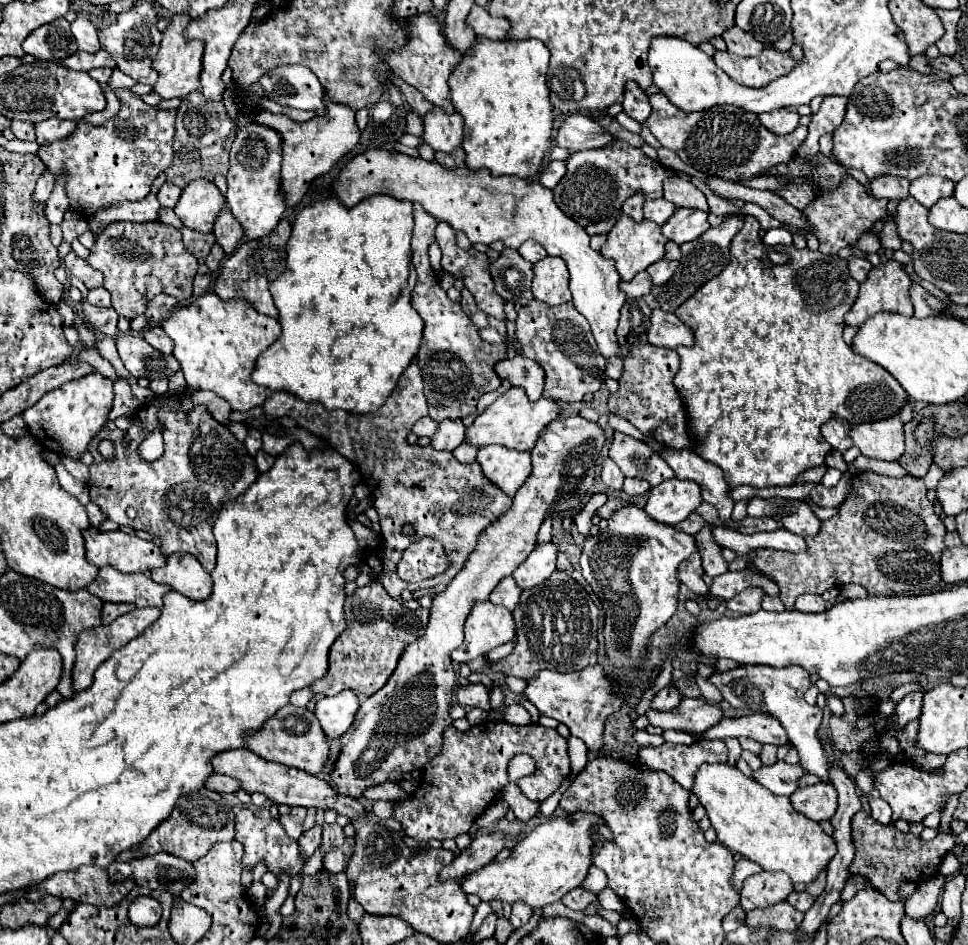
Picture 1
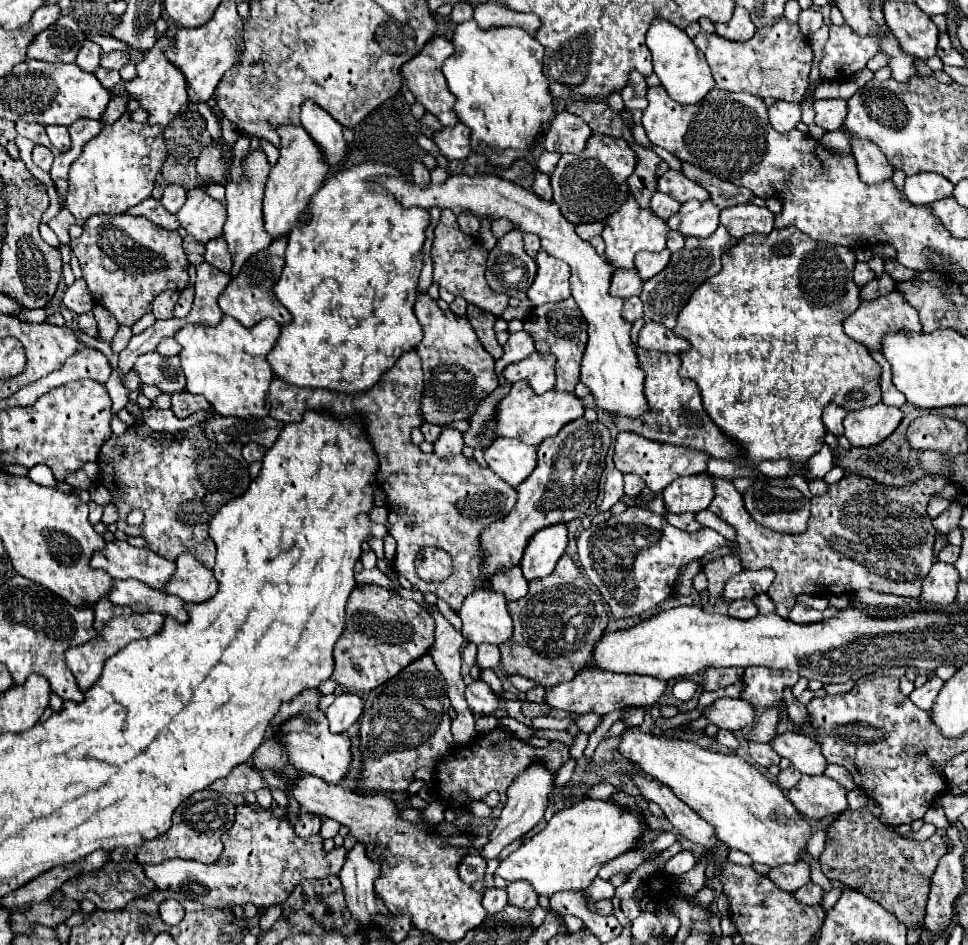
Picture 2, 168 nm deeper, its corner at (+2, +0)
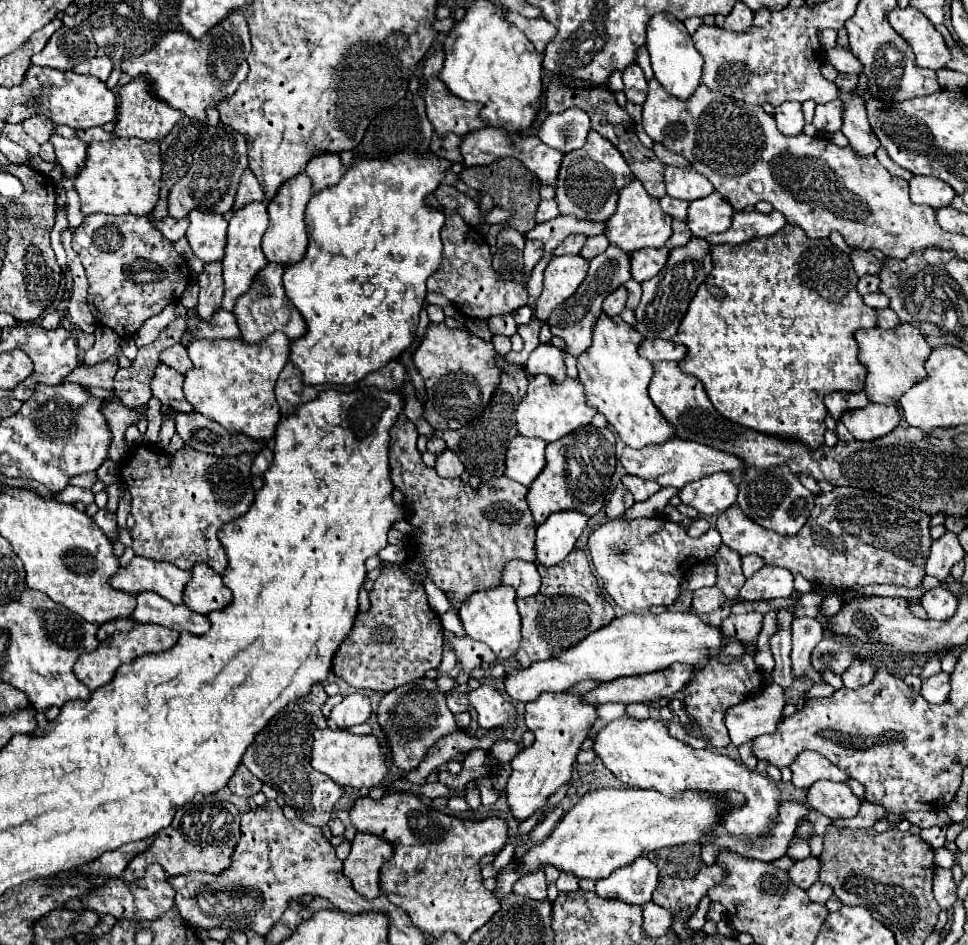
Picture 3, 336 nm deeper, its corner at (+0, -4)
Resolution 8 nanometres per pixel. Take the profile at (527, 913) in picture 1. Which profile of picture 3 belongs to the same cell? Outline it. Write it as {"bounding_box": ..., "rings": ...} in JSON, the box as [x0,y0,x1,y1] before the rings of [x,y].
{"bounding_box":[514,869,546,899],"rings":[[[538,869],[534,873],[526,873],[522,875],[516,883],[514,883],[514,893],[522,895],[522,897],[530,897],[530,899],[546,899],[546,877],[544,871]]]}

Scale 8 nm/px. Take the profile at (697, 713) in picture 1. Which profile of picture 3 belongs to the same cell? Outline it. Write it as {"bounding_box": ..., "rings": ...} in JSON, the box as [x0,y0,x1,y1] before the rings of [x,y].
{"bounding_box":[726,683,784,747],"rings":[[[770,683],[754,699],[730,707],[726,713],[726,727],[730,731],[732,745],[740,747],[758,735],[776,733],[776,727],[782,721],[784,705],[784,689],[778,683]]]}

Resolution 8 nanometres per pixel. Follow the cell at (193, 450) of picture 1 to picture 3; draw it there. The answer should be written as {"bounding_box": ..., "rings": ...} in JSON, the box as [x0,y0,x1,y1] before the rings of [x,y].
{"bounding_box":[120,445,256,575],"rings":[[[136,445],[128,451],[128,457],[120,465],[122,485],[132,493],[132,515],[136,525],[132,527],[134,539],[134,553],[154,559],[154,561],[168,561],[180,569],[190,571],[196,563],[208,563],[218,575],[226,571],[228,557],[218,541],[218,531],[222,525],[246,515],[254,501],[254,487],[252,487],[252,461],[256,453],[242,453],[236,457],[214,457],[208,453],[194,451],[190,447],[182,447],[176,455],[168,455],[158,451],[152,445]]]}

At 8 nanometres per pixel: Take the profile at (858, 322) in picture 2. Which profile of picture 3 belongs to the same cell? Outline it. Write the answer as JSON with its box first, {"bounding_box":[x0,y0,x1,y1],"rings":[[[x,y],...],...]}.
{"bounding_box":[856,323,930,405],"rings":[[[900,323],[896,329],[860,329],[856,331],[858,341],[858,359],[866,365],[868,375],[864,381],[864,391],[872,403],[898,405],[902,393],[906,393],[916,381],[926,377],[926,357],[930,355],[930,347],[924,335],[908,323]]]}

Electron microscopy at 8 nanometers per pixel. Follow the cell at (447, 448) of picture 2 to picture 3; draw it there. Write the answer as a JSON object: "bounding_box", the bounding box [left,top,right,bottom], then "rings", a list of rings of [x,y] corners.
{"bounding_box":[436,451,464,477],"rings":[[[444,451],[436,457],[436,471],[440,477],[460,477],[464,473],[464,465],[452,451]]]}

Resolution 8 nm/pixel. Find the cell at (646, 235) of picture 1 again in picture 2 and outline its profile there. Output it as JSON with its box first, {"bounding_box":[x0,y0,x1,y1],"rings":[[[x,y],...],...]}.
{"bounding_box":[604,197,668,269],"rings":[[[628,197],[626,203],[604,221],[604,243],[606,251],[604,257],[616,267],[616,269],[634,269],[634,255],[640,251],[654,251],[660,253],[666,247],[666,235],[668,235],[668,225],[664,219],[656,217],[650,209],[640,209],[638,203]]]}

